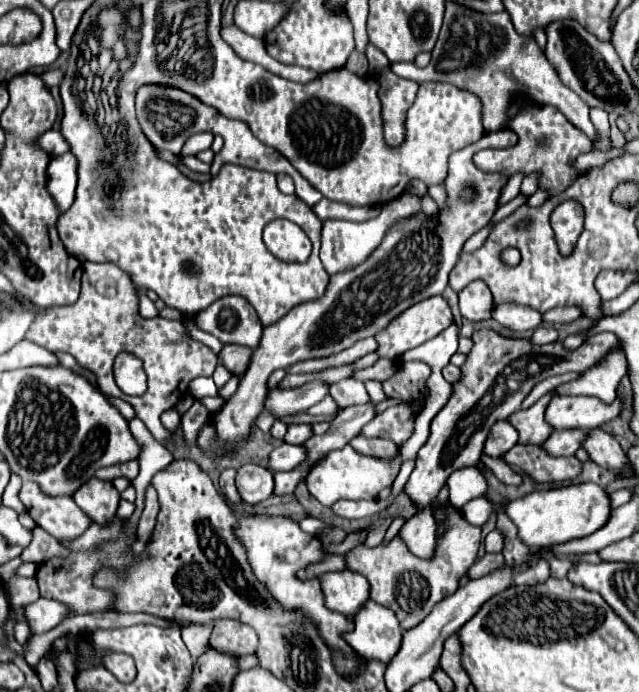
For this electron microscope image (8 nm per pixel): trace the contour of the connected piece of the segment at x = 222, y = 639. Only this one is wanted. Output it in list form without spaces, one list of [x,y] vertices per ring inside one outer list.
[[[217,621],[211,631],[209,645],[219,653],[243,657],[257,651],[257,635],[251,627],[235,621]]]

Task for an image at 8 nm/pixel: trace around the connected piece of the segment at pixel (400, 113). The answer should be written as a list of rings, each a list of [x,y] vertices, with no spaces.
[[[390,68],[377,75],[379,81],[379,99],[383,105],[383,131],[385,143],[389,147],[399,147],[405,141],[405,114],[419,88],[414,81],[399,79]]]

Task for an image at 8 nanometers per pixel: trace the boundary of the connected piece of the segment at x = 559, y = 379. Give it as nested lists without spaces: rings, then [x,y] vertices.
[[[557,375],[557,377],[551,377],[551,379],[545,379],[543,383],[537,383],[535,387],[533,387],[533,391],[527,395],[527,399],[523,401],[523,409],[527,409],[527,407],[531,407],[537,399],[541,399],[545,393],[549,393],[553,387],[557,387],[557,385],[561,385],[561,383],[565,383],[565,381],[573,381],[573,379],[579,379],[581,375]]]

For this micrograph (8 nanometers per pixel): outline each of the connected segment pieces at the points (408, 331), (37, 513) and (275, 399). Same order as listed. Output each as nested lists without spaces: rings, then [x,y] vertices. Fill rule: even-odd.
[[[435,295],[431,299],[415,303],[415,307],[409,307],[407,311],[403,311],[403,315],[399,315],[399,319],[391,321],[391,327],[387,327],[387,331],[381,331],[375,337],[379,343],[377,353],[387,359],[399,359],[407,349],[417,347],[417,345],[425,343],[427,339],[439,335],[443,329],[447,329],[451,325],[451,321],[453,321],[453,315],[451,315],[451,307],[445,297]]]
[[[23,483],[19,497],[33,521],[61,543],[75,541],[93,523],[89,515],[75,507],[75,501],[71,497],[51,499],[43,495],[39,487],[35,487],[35,483]]]
[[[309,381],[301,387],[279,391],[279,389],[269,389],[265,409],[271,409],[275,417],[283,415],[295,415],[301,411],[307,411],[315,403],[319,403],[325,395],[329,393],[329,383],[325,381]]]

